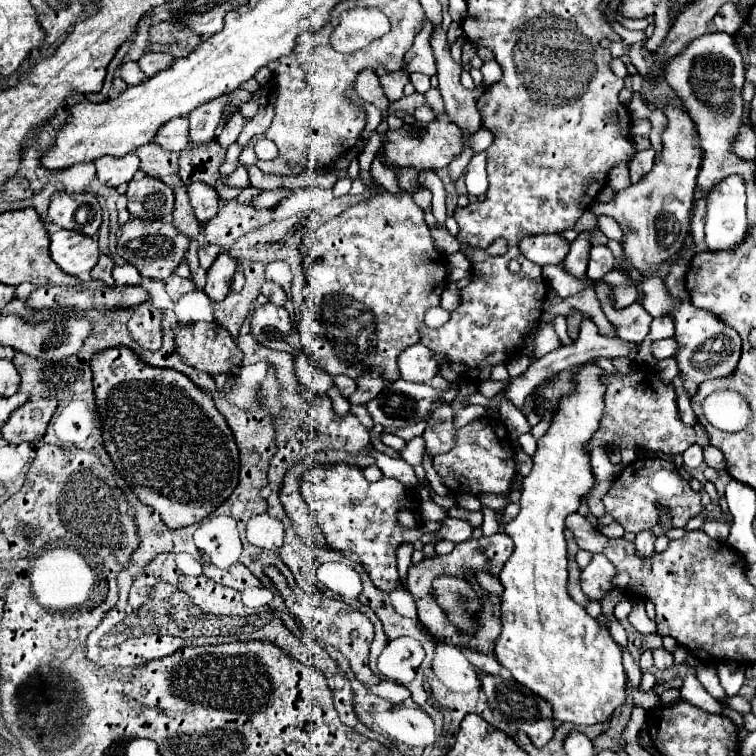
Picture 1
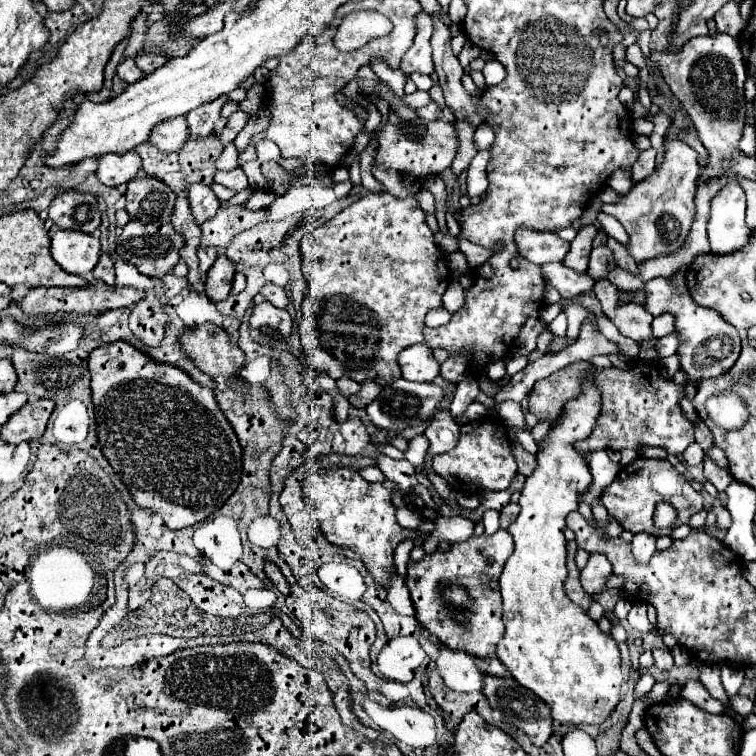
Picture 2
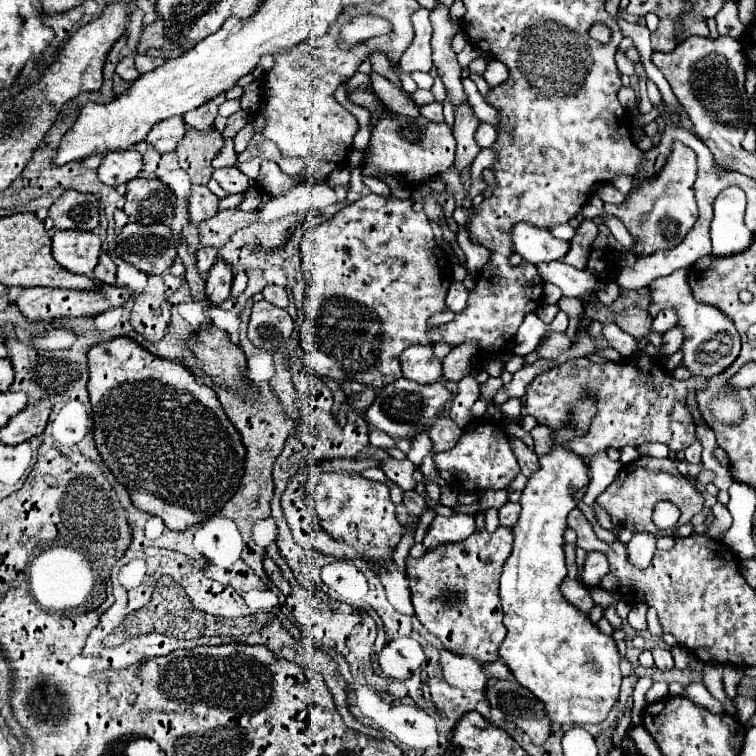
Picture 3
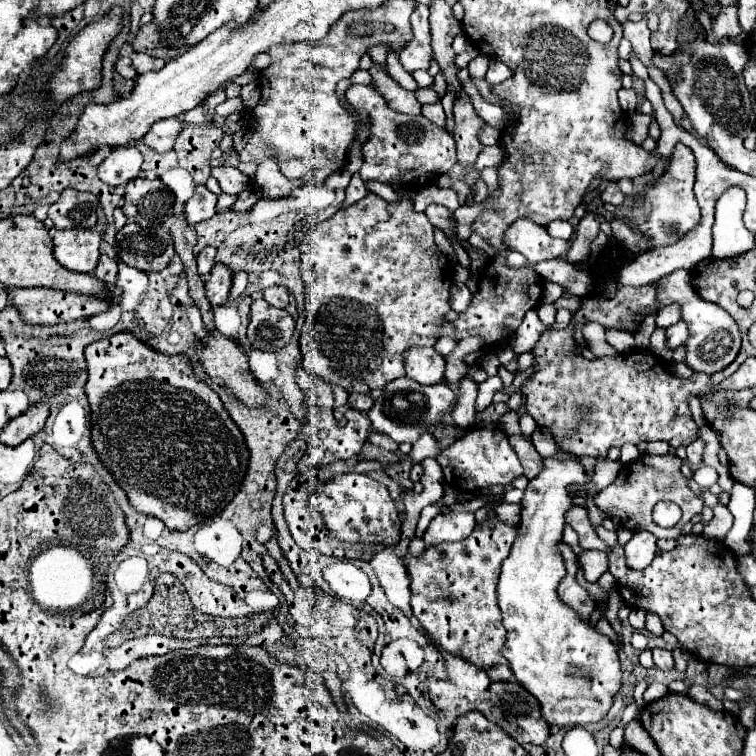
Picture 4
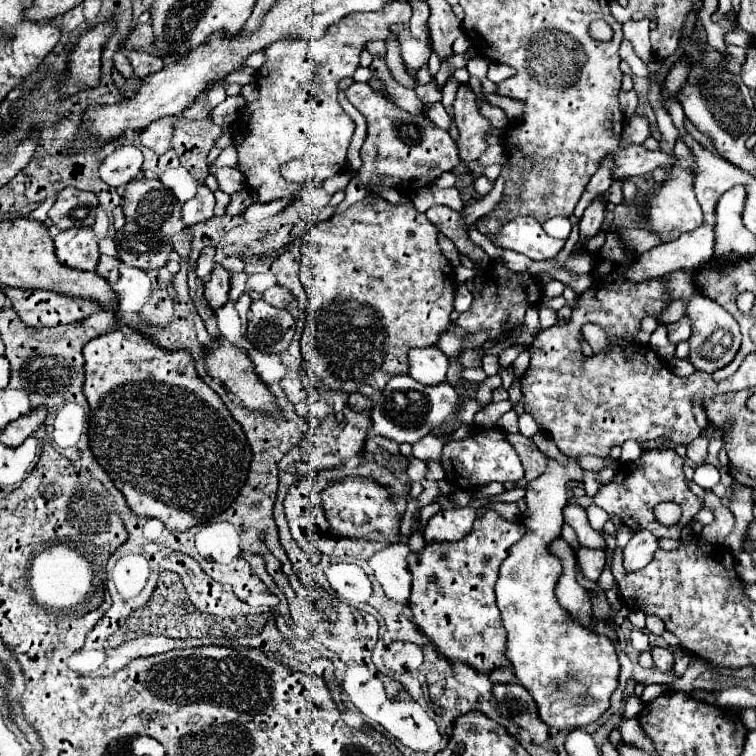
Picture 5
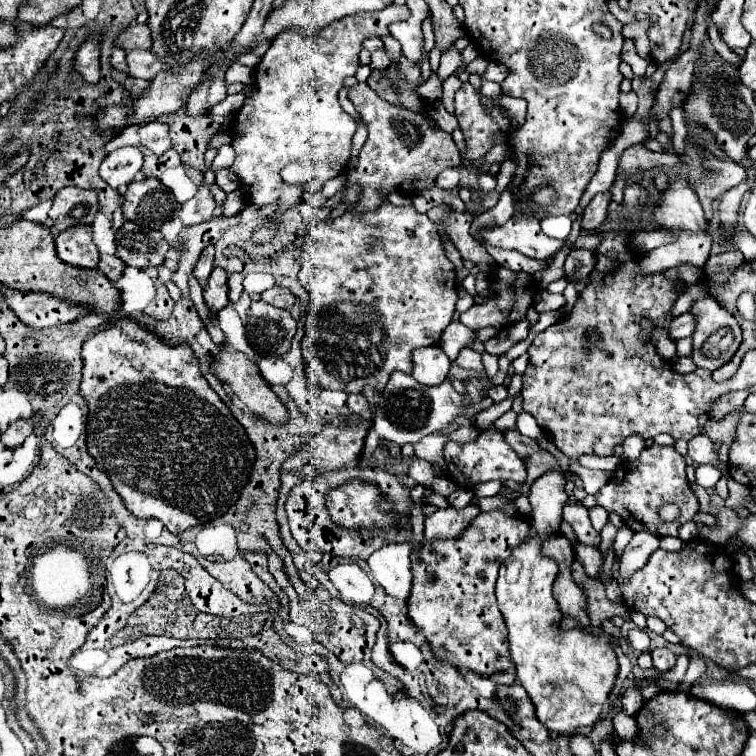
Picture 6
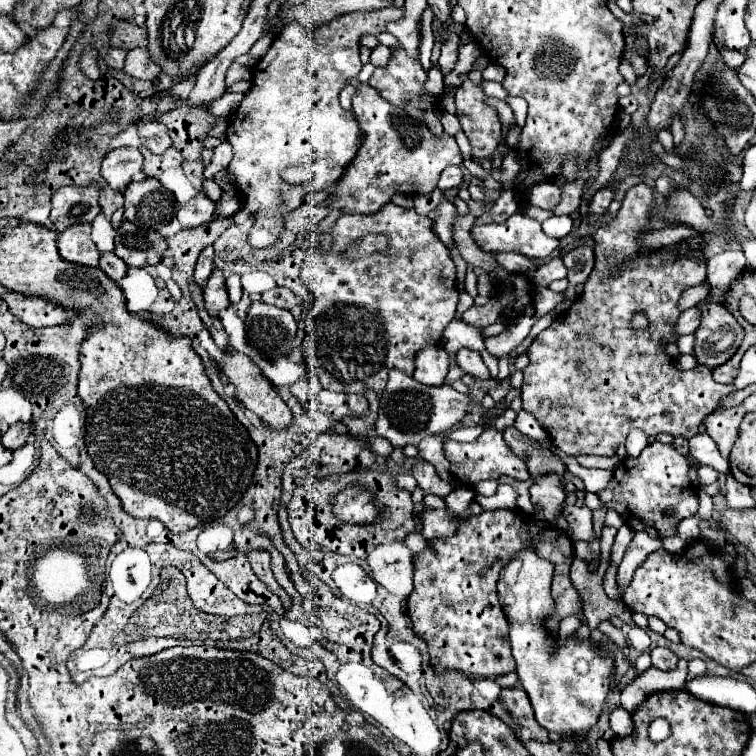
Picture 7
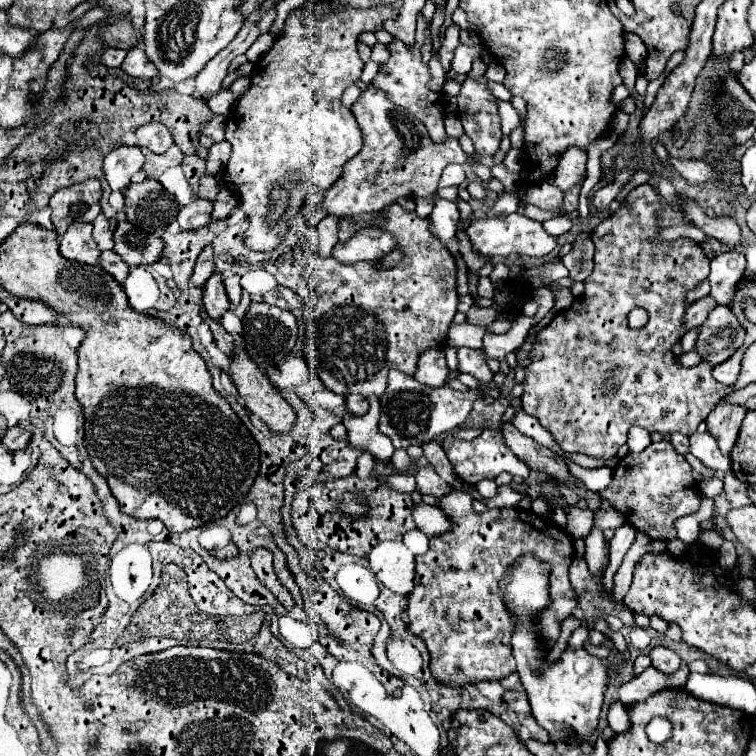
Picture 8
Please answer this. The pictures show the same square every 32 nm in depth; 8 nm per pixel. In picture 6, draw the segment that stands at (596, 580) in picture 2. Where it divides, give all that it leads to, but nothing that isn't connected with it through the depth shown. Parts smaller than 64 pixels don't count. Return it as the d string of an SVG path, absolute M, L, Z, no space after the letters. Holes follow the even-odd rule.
M580 542L574 546L574 550L576 560L580 560L584 564L586 574L588 576L596 576L600 572L600 566L602 566L602 554L600 554L600 550Z

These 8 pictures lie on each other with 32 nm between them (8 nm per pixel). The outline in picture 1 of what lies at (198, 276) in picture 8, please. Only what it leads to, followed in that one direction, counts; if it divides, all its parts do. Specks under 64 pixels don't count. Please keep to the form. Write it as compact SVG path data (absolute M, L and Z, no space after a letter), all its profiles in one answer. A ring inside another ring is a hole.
M210 244L210 246L202 246L202 248L198 250L200 268L202 268L202 270L208 270L208 268L212 266L212 262L218 258L218 254L220 254L220 248L216 248L214 244Z

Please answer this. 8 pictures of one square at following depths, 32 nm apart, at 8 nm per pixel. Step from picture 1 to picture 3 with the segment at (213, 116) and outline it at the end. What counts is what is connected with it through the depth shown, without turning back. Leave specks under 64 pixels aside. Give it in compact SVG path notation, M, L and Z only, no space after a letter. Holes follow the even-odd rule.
M218 94L216 98L204 102L202 106L186 112L182 118L184 118L184 122L186 122L188 126L192 126L192 128L200 128L200 130L210 128L210 126L214 124L216 114L218 114L218 106L220 106L224 100L226 100L226 96L224 96L224 94Z

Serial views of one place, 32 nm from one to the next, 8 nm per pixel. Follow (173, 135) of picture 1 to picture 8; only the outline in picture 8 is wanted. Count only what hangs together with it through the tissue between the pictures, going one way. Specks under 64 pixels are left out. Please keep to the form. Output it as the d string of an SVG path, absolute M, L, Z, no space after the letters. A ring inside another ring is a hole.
M158 120L142 124L136 130L136 140L138 140L138 146L148 148L154 154L162 154L162 152L166 152L174 144L172 132Z

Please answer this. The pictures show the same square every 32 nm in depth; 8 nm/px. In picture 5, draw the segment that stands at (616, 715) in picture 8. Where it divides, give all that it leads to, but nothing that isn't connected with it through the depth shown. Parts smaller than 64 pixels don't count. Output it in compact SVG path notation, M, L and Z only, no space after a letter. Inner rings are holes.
M620 716L616 728L622 734L622 742L628 742L628 744L634 744L638 748L644 748L646 752L652 752L652 742L646 738L646 734L642 732L642 728L640 728L640 724L638 724L636 718L624 718L624 716Z

